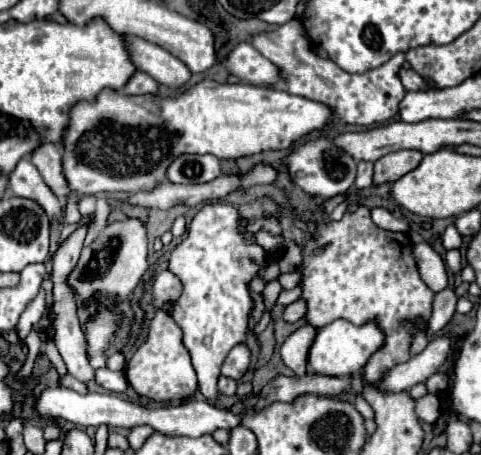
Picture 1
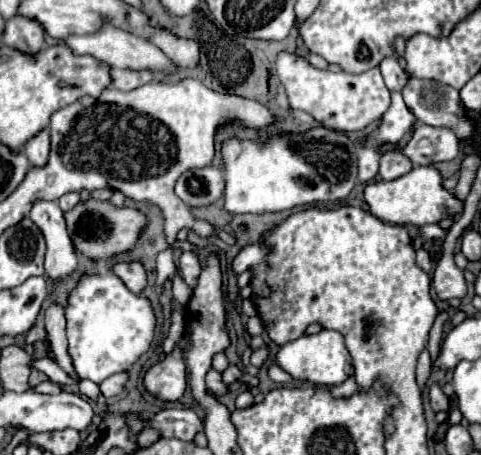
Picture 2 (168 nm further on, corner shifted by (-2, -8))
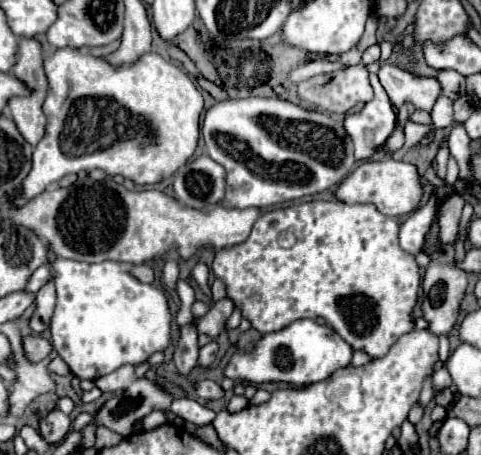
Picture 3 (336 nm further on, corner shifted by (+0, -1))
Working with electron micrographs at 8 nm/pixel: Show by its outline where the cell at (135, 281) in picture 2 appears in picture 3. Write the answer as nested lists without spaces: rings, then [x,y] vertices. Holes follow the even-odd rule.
[[[134,265],[130,269],[130,273],[132,273],[132,277],[136,277],[142,283],[152,283],[154,281],[154,271],[148,265]]]

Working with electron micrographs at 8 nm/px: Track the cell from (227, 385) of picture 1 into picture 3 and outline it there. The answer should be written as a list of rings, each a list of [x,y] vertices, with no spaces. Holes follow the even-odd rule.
[[[210,341],[208,345],[204,345],[202,349],[200,349],[200,359],[198,359],[198,363],[200,363],[200,367],[210,367],[212,365],[212,361],[216,359],[216,351],[218,351],[218,343],[216,341]]]

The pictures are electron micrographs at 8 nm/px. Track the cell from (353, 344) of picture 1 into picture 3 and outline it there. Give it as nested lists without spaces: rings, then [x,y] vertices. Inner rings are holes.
[[[298,319],[292,325],[264,335],[252,353],[236,353],[228,367],[226,377],[246,379],[250,383],[284,381],[292,385],[310,385],[328,379],[334,371],[348,367],[352,361],[352,347],[328,325],[320,325],[312,319]]]

